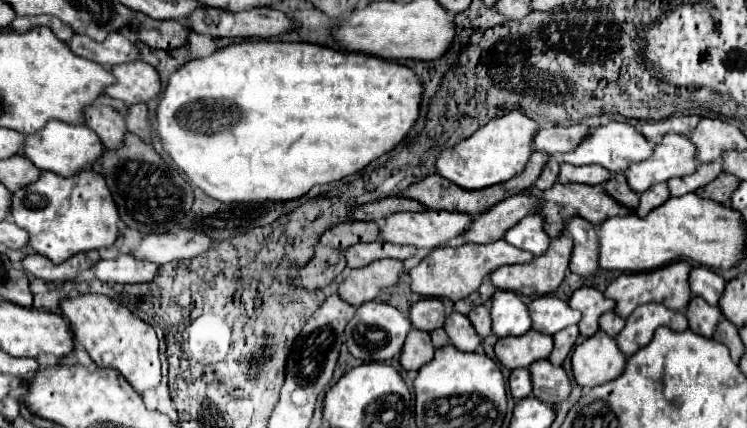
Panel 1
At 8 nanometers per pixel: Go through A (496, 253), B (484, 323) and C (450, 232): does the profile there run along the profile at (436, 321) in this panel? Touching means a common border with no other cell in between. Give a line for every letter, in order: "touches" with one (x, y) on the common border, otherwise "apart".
A: touches (430, 296)
B: apart
C: apart

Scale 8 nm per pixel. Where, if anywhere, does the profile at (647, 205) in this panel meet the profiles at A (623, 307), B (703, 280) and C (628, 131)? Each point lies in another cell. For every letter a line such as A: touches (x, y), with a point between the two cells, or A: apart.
A: apart
B: apart
C: apart

